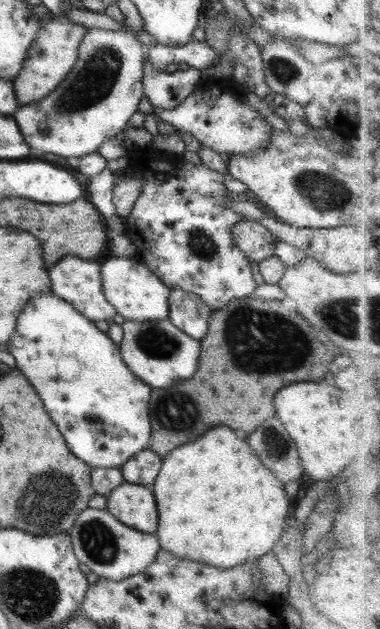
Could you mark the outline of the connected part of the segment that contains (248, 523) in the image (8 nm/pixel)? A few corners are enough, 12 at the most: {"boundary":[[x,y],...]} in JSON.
{"boundary":[[230,428],[150,488],[160,549],[219,569],[272,552],[293,509]]}

